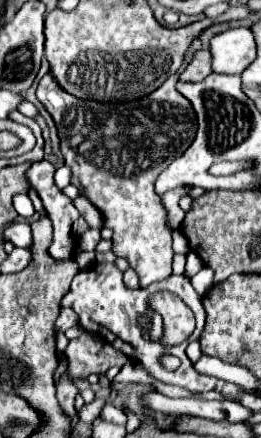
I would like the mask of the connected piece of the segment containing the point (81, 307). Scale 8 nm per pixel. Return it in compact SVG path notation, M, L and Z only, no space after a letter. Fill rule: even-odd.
M94 262L90 268L84 268L80 270L74 280L72 280L72 288L70 292L62 298L62 306L70 306L78 318L80 318L80 326L86 330L86 332L92 332L92 334L100 334L106 342L110 342L114 348L118 348L120 352L124 352L128 358L134 358L138 362L144 364L144 368L154 376L158 378L160 382L164 384L174 384L174 386L182 386L194 394L204 394L204 392L222 392L226 396L238 396L240 394L240 388L226 382L226 380L218 380L218 378L212 378L212 376L204 376L204 374L198 374L194 370L194 364L190 362L190 358L186 356L186 348L192 340L198 340L200 338L200 332L204 330L204 320L206 320L206 312L204 312L204 306L202 306L202 298L196 294L196 290L192 288L190 280L186 276L170 276L162 282L154 282L150 284L150 288L138 288L138 290L130 290L126 288L126 284L122 282L122 272L116 268L114 262ZM158 290L170 290L172 294L178 294L188 306L190 310L194 312L196 316L196 330L192 332L192 336L178 344L178 346L172 346L172 348L166 348L160 344L160 338L162 338L162 318L158 314L154 314L152 310L148 310L146 306L146 298L152 294L152 292L158 292ZM140 316L148 316L150 318L150 330L148 330L148 338L142 336L142 328L138 324L138 318ZM162 354L174 354L180 358L180 368L176 372L166 372L166 368L162 366L160 358Z

